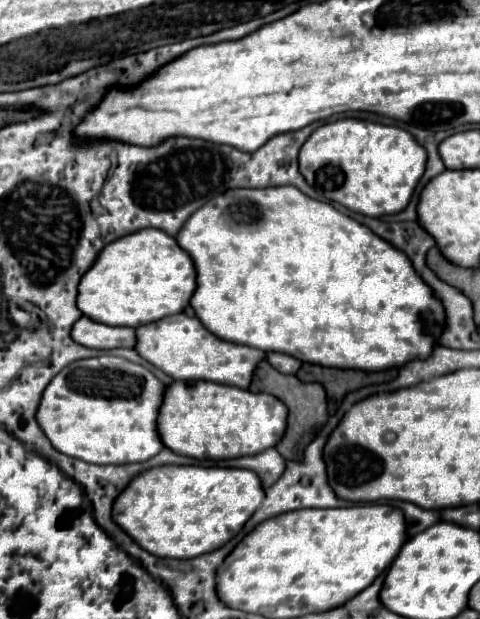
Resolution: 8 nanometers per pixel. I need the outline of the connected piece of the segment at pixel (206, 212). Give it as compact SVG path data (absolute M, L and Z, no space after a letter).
M292 185L270 187L270 189L232 189L232 191L226 191L224 195L216 195L216 199L210 199L204 207L200 207L200 211L196 211L188 219L188 223L180 229L180 235L176 235L176 241L182 249L190 253L196 265L197 287L190 299L190 305L194 307L196 317L208 327L208 331L232 343L256 347L262 351L286 353L304 363L314 363L322 367L386 371L392 367L404 367L406 363L414 359L420 359L420 361L428 359L428 355L434 349L434 343L440 339L440 335L446 329L446 311L444 311L442 301L434 295L432 287L424 283L424 279L420 279L412 263L408 263L408 257L398 247L394 247L392 243L372 233L366 225L350 219L348 215L342 215L330 203L310 199L308 195L304 195L300 189Z

